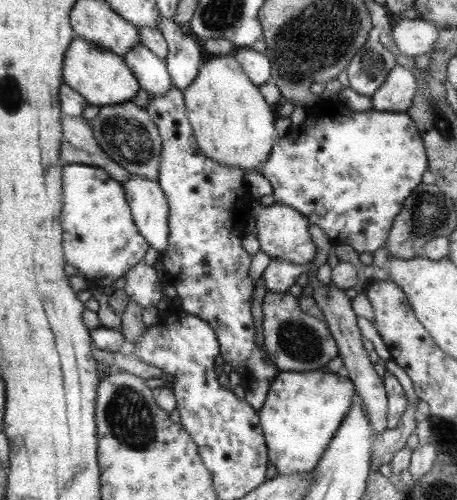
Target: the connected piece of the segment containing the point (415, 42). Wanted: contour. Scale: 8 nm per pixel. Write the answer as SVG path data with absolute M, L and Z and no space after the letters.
M401 19L393 26L391 33L394 50L401 58L415 58L427 54L439 39L439 29L436 25L418 19Z

